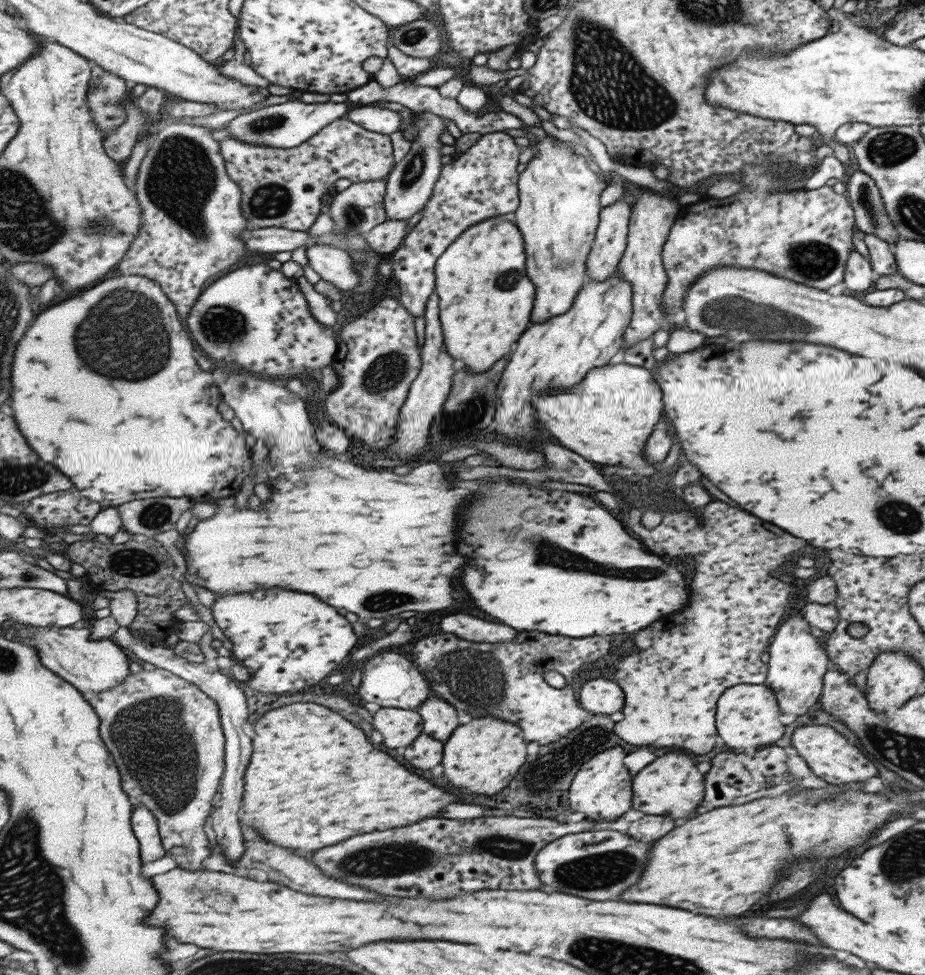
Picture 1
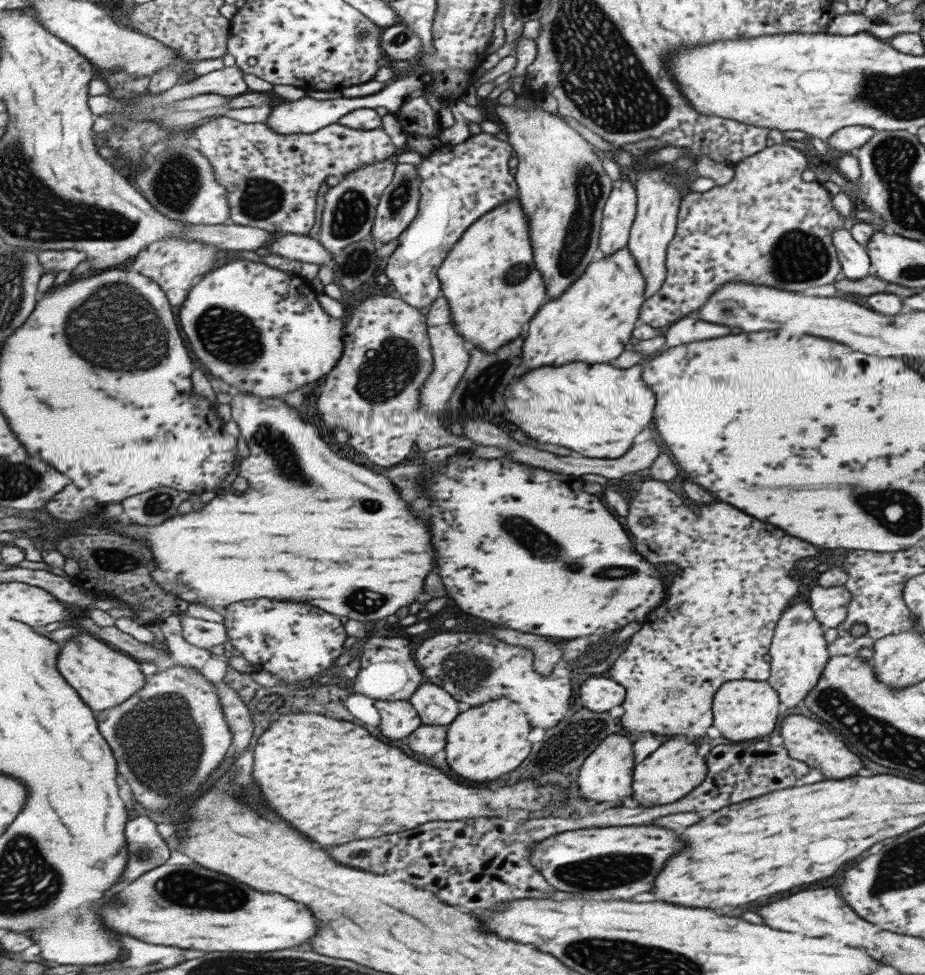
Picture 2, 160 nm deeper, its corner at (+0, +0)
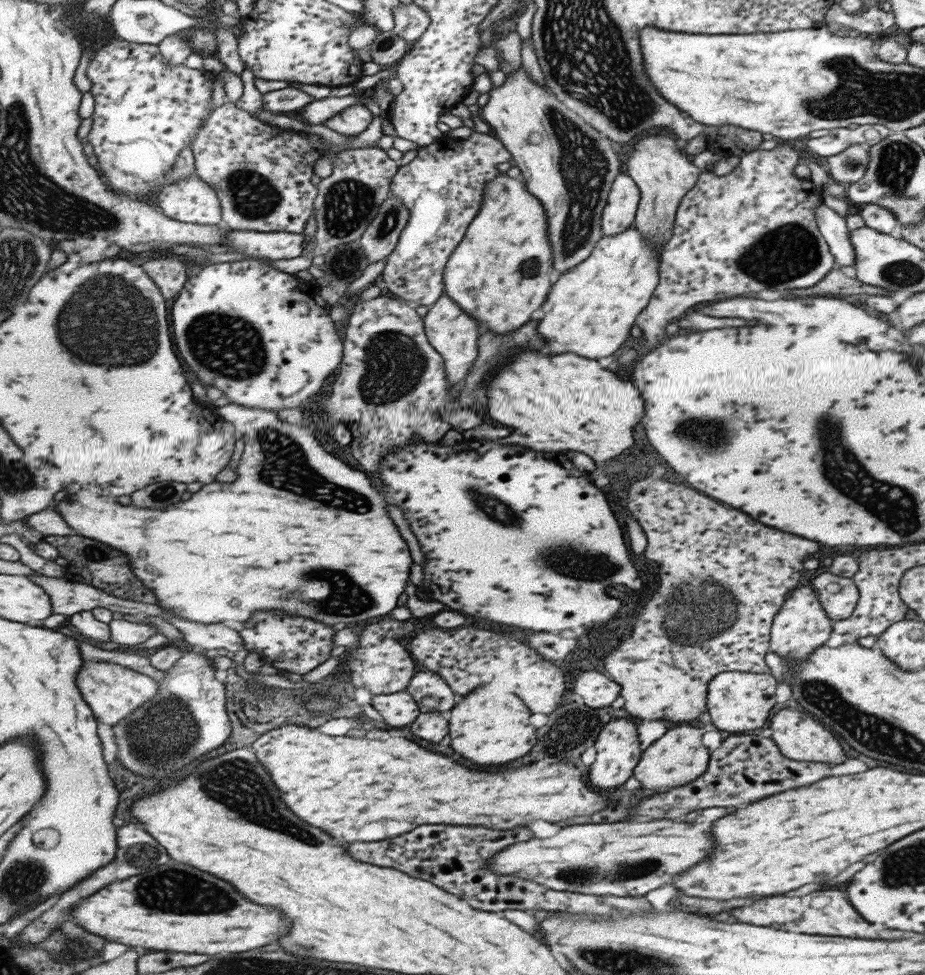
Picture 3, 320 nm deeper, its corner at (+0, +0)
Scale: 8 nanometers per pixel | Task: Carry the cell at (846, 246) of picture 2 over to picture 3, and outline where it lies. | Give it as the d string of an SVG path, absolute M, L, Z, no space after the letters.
M822 202L814 208L814 217L819 233L835 262L849 272L849 266L855 262L855 255L853 255L853 247L849 243L849 230L846 228L844 217L837 215Z

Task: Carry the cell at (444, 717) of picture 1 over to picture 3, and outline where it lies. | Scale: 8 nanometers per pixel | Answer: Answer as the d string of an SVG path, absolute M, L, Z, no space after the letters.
M417 669L404 688L417 705L418 712L449 712L455 704L455 696L449 685L434 672Z

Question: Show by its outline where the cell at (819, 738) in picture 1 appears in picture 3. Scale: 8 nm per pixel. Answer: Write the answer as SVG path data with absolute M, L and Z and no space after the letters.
M781 708L769 718L768 729L771 733L769 739L775 743L779 752L789 760L827 764L841 764L845 760L843 750L837 740L833 738L833 734L807 713Z

